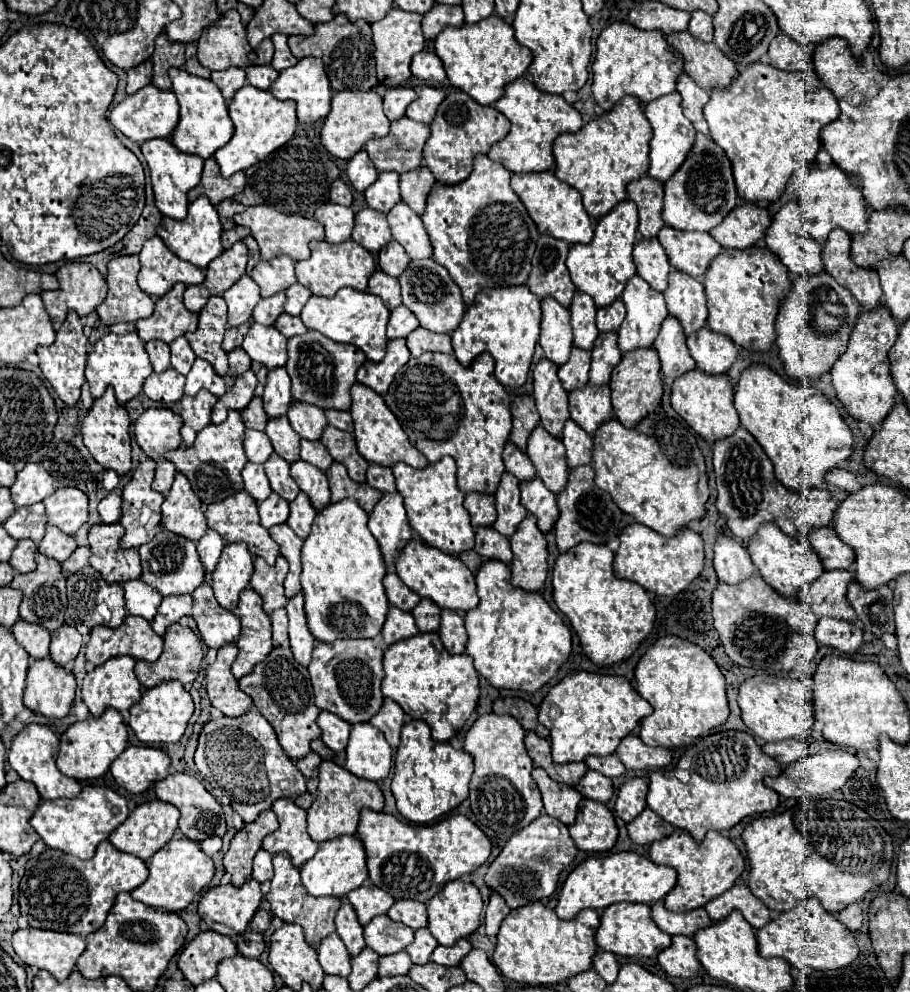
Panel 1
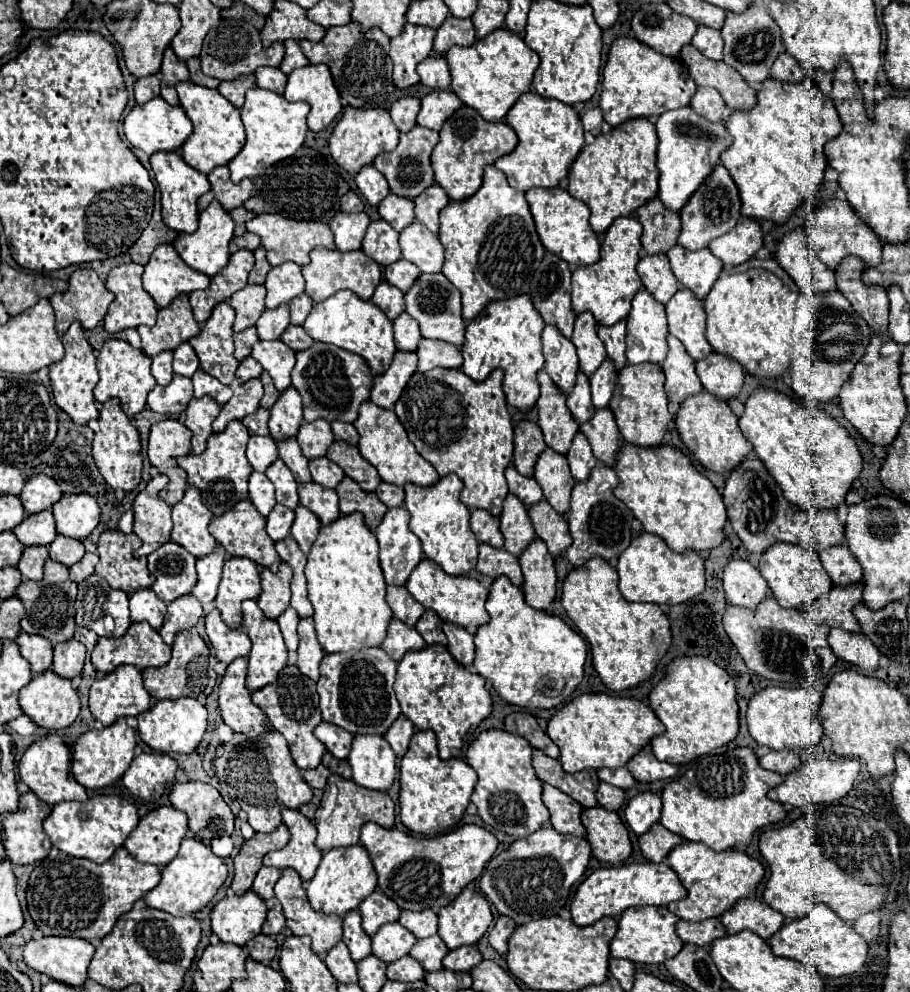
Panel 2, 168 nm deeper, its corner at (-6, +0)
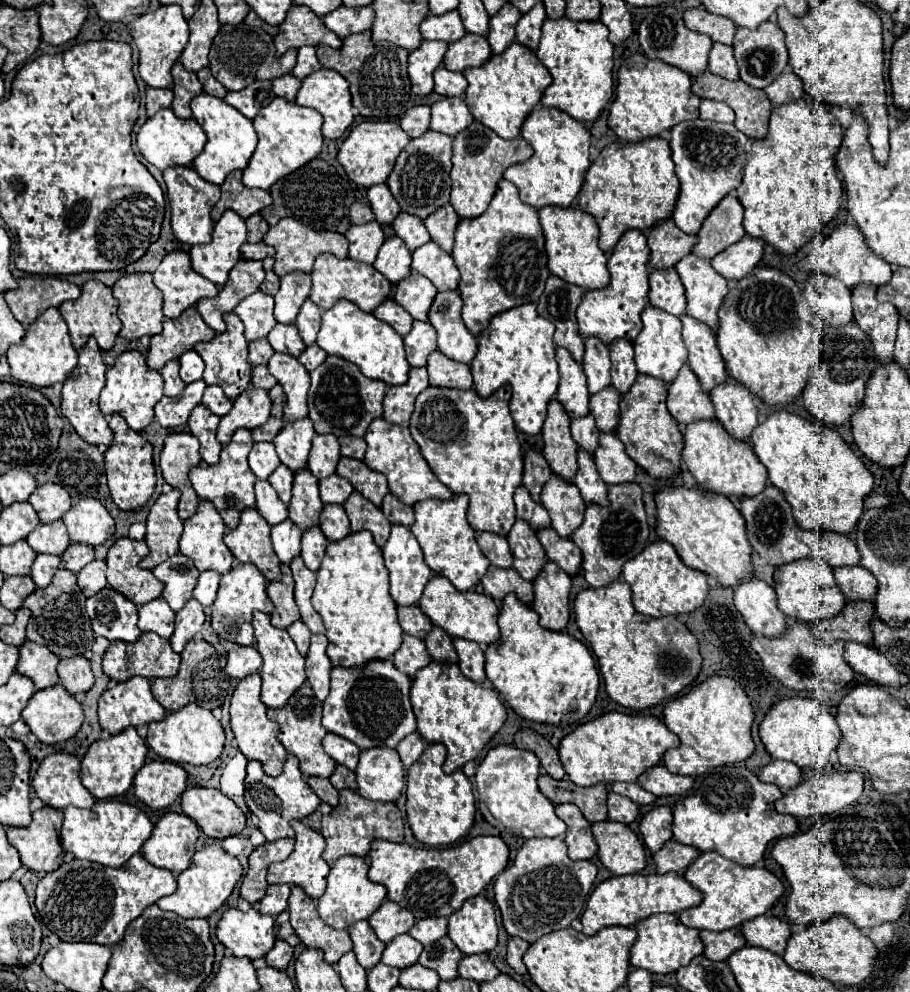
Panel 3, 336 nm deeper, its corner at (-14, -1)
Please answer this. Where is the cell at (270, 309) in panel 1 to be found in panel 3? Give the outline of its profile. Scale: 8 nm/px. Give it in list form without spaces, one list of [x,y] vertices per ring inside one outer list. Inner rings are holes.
[[[276,324],[272,328],[272,332],[268,334],[268,342],[274,348],[274,352],[280,354],[290,354],[294,358],[300,356],[300,352],[304,352],[306,344],[302,342],[298,328],[296,326],[286,326],[286,324]]]

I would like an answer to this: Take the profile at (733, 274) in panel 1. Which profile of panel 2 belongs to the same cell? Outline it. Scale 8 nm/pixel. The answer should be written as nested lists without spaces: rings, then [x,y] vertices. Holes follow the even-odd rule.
[[[772,257],[748,259],[748,263],[740,263],[740,267],[722,269],[720,279],[704,299],[708,343],[714,351],[730,355],[754,375],[782,375],[792,359],[792,329],[798,295],[800,291],[796,291],[792,277]]]

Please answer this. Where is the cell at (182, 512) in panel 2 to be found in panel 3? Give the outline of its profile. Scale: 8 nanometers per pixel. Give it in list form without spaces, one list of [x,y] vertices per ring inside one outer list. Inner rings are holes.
[[[202,502],[198,512],[184,522],[184,534],[180,538],[180,552],[188,556],[194,566],[226,574],[232,568],[232,552],[224,544],[226,526],[216,508],[210,502]]]

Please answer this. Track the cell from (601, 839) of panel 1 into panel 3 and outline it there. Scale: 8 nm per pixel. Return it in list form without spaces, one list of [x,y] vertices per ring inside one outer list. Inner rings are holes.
[[[620,822],[592,824],[592,834],[598,844],[600,862],[614,874],[638,874],[646,866],[644,846],[638,836]]]

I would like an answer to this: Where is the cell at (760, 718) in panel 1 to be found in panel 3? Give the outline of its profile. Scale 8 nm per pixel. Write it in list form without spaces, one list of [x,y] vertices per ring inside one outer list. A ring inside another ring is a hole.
[[[784,698],[774,704],[762,720],[760,738],[772,758],[794,762],[800,768],[824,770],[832,750],[838,748],[842,732],[834,720],[834,714],[822,702],[812,698]]]

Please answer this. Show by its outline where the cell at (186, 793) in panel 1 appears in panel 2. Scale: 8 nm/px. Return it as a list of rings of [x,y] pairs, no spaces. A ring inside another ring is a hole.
[[[174,783],[170,791],[170,803],[188,815],[188,827],[194,831],[196,839],[204,843],[234,831],[234,815],[230,807],[208,783]]]

